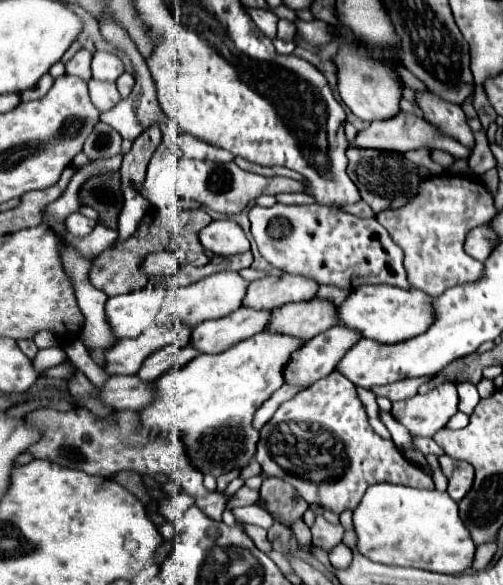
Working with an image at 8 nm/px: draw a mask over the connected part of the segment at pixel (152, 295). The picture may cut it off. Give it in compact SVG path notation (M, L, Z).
M164 286L144 288L138 292L112 296L106 302L106 320L116 340L136 338L156 318L160 308L160 296L166 296Z

